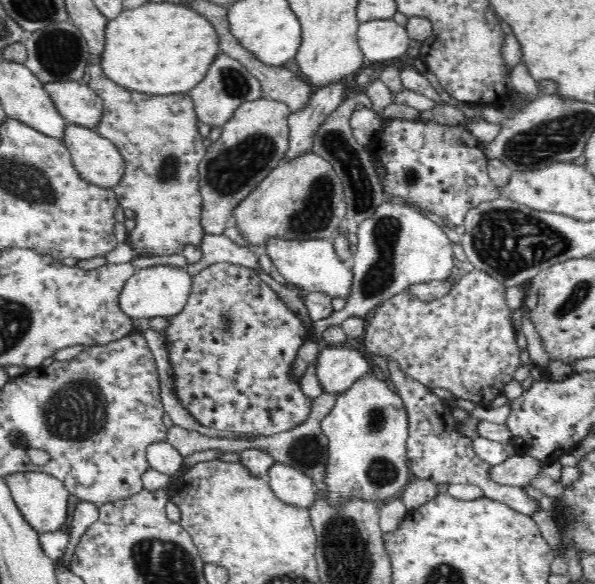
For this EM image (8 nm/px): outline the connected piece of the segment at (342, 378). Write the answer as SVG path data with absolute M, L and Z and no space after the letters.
M331 346L316 360L316 375L326 393L337 395L346 390L359 375L370 374L371 363L362 349Z

